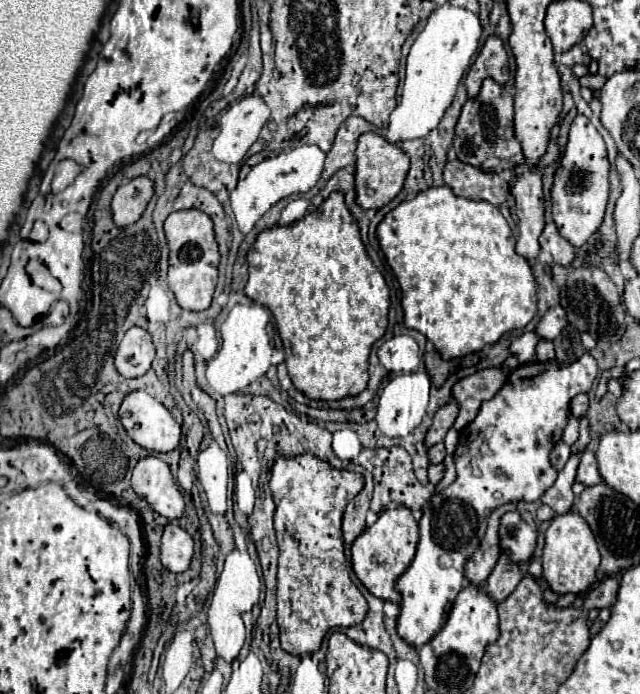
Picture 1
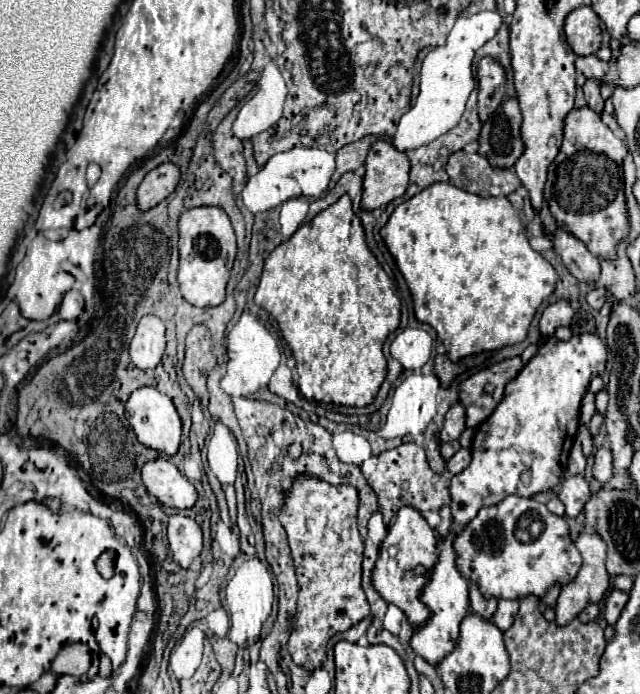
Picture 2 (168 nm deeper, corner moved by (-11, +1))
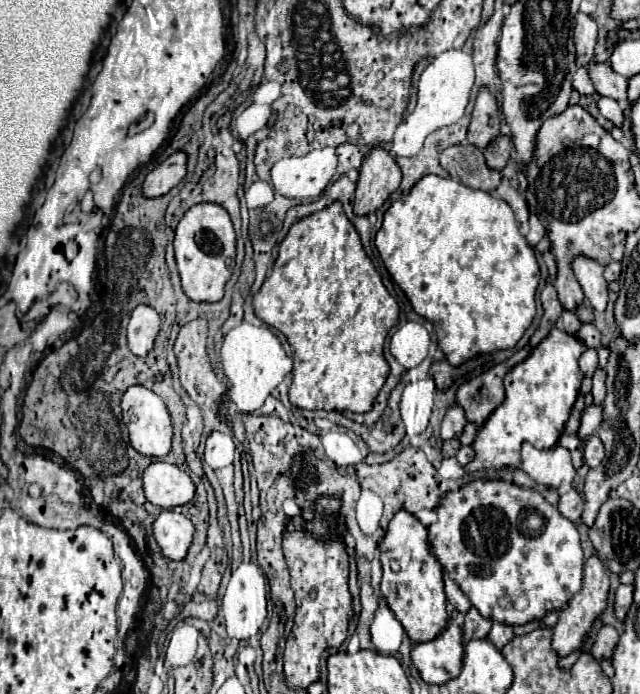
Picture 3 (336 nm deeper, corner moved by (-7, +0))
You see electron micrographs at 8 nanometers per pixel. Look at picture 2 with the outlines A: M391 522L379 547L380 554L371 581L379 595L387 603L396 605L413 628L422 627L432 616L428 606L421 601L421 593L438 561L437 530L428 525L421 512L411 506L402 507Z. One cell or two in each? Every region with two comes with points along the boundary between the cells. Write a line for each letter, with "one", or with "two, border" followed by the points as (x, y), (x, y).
A: one

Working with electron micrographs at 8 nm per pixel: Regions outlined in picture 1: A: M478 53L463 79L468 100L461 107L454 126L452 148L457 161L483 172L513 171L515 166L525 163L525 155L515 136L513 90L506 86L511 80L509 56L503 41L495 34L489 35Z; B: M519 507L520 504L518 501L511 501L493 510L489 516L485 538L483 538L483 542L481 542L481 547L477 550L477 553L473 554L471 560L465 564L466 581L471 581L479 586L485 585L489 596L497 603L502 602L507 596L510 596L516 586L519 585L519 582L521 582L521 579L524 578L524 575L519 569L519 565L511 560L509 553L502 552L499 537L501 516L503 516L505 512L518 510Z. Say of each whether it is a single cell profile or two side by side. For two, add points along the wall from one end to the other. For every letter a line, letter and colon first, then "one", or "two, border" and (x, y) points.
A: two, border (505, 85), (487, 77), (481, 83), (478, 92), (473, 97), (468, 97)
B: two, border (502, 552), (486, 578), (485, 584)

